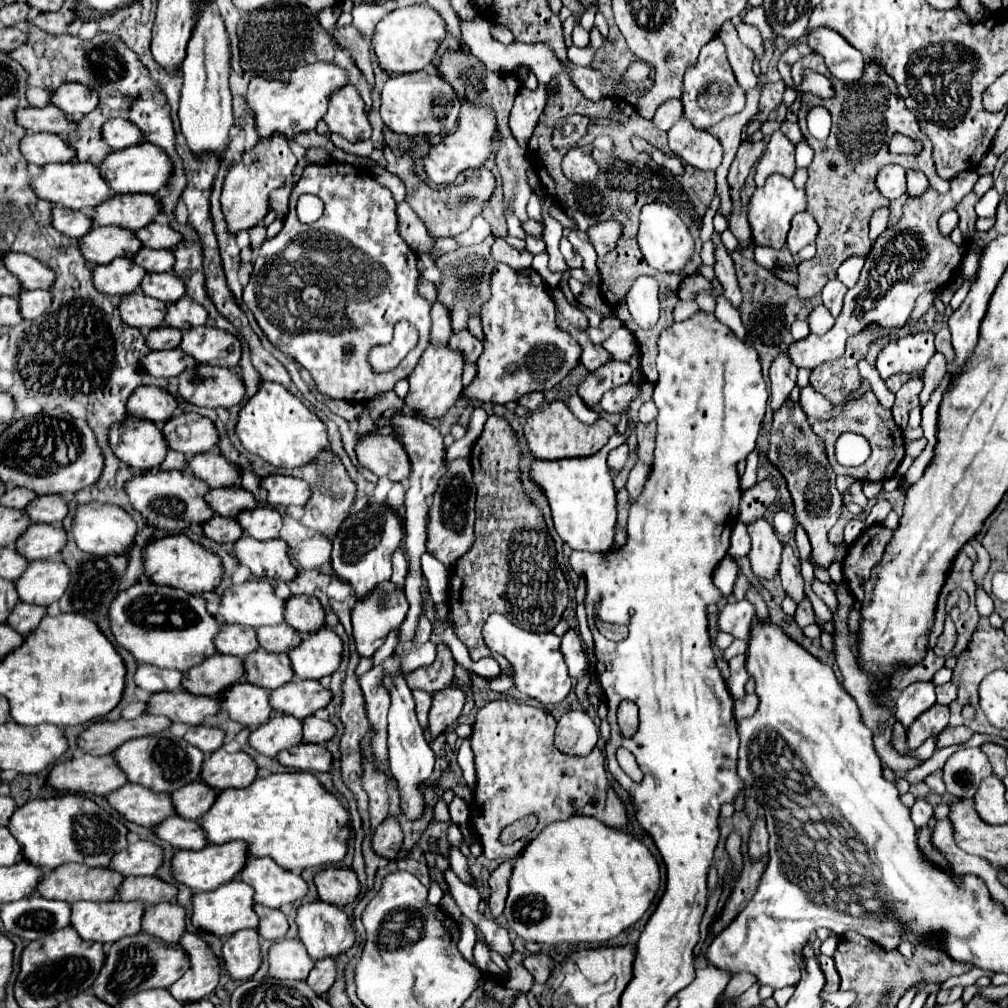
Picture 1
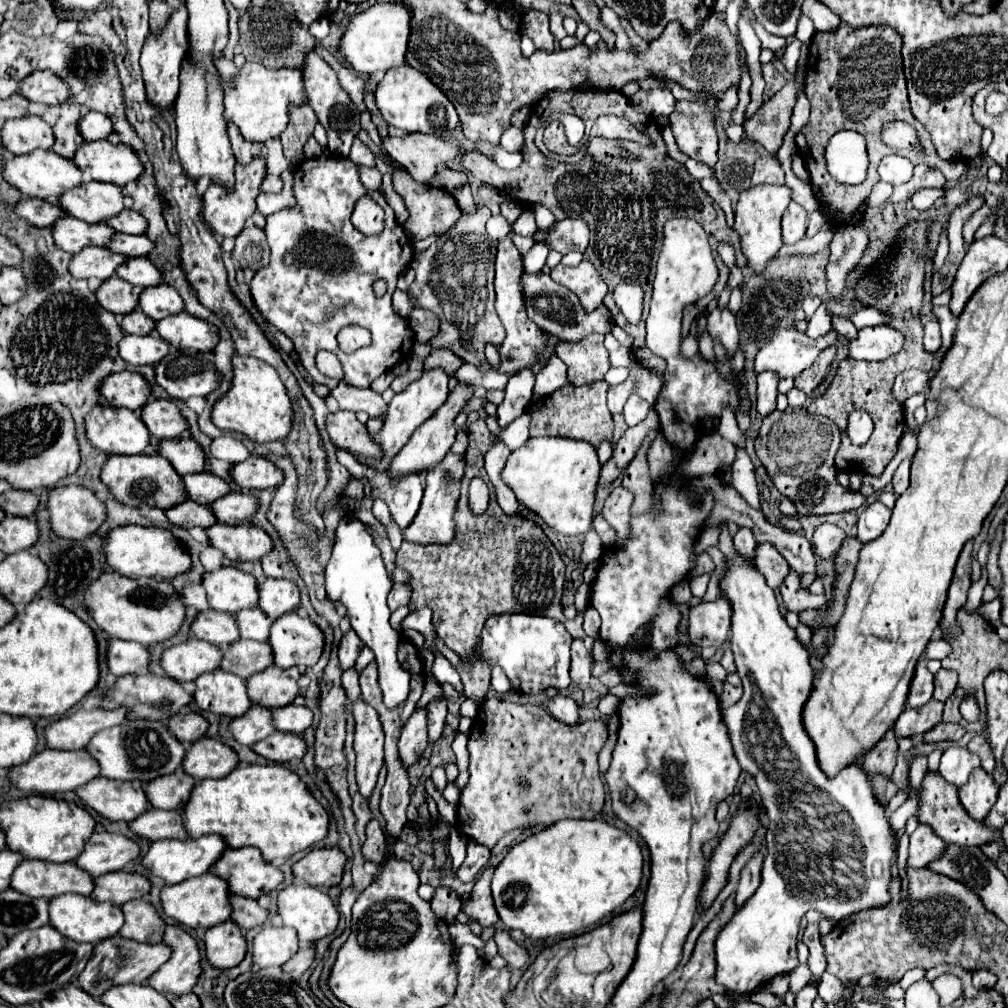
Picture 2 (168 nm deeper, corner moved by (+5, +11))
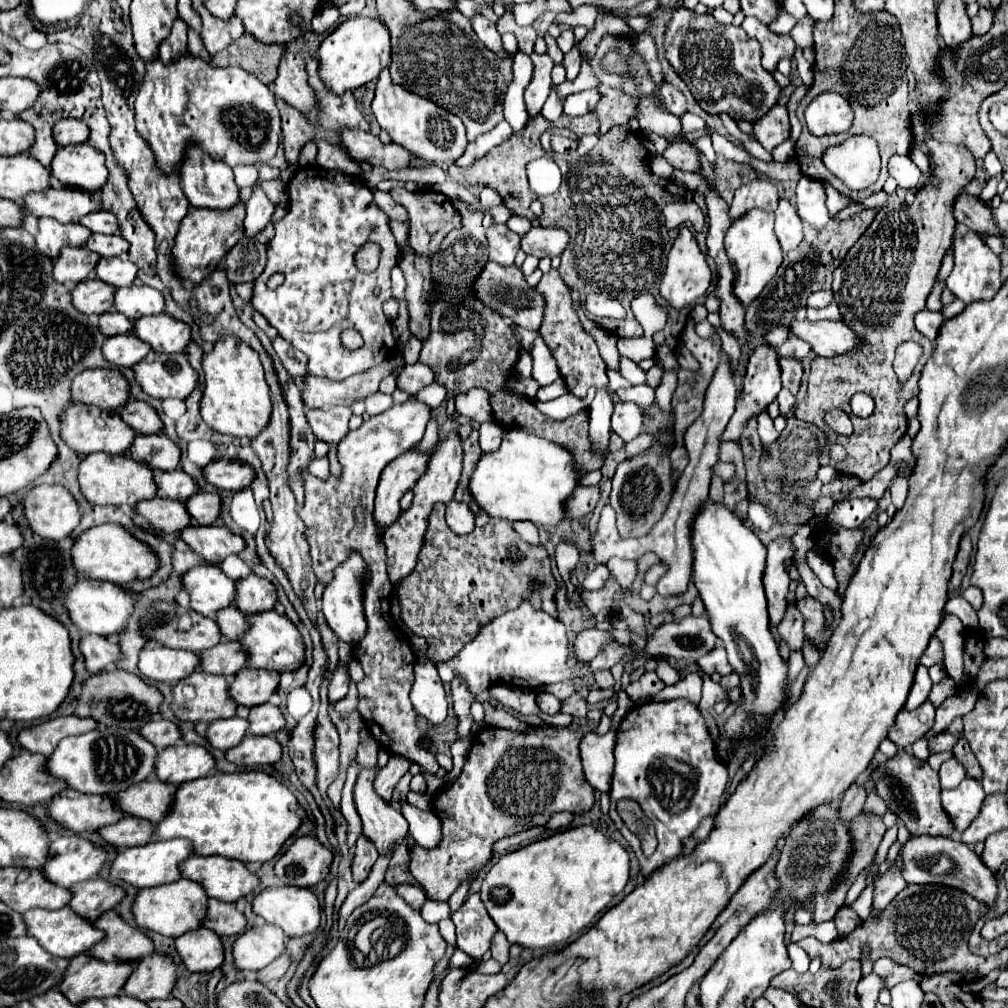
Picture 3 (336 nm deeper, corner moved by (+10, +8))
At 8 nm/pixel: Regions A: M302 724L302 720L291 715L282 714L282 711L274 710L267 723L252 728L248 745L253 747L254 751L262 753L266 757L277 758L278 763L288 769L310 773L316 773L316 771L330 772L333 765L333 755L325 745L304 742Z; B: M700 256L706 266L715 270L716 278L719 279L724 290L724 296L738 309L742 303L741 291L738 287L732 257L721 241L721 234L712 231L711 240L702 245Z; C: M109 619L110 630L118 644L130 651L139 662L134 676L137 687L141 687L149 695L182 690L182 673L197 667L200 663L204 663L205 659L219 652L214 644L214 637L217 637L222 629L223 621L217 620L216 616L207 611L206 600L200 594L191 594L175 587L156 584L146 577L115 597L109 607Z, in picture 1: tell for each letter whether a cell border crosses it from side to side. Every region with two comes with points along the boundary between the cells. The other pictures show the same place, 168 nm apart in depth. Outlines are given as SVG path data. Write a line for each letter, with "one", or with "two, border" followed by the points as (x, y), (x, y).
A: two, border (303, 742), (301, 741), (288, 749), (283, 749), (276, 757)
B: two, border (712, 240), (714, 246), (712, 268)
C: two, border (139, 663), (145, 662), (154, 666), (173, 668), (181, 674)

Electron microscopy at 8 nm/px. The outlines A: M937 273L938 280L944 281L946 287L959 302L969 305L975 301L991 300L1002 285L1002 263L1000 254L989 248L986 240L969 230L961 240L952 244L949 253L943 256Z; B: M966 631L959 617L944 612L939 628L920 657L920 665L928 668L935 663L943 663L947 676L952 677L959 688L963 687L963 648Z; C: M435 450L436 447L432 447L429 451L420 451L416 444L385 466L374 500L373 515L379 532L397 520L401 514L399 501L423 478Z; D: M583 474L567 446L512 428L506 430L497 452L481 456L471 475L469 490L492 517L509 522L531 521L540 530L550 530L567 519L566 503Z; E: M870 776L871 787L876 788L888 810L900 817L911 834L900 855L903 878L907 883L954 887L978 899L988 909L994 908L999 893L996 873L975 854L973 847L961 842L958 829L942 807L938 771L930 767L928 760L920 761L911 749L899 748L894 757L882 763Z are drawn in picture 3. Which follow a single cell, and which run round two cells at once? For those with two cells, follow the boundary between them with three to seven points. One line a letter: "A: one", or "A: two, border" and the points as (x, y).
A: two, border (952, 247), (954, 263), (945, 281)
B: two, border (934, 636), (938, 638), (942, 645), (942, 662)
C: one
D: one
E: two, border (911, 836), (935, 836), (958, 837)

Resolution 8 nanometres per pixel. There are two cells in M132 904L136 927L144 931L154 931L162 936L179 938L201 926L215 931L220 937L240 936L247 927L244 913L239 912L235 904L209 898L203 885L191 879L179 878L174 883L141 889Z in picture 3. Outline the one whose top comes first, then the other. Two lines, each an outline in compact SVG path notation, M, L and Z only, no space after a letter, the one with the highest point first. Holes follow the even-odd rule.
M179 878L174 883L139 890L132 903L132 914L136 927L144 931L154 931L162 936L179 938L203 926L209 899L203 885L191 879Z
M210 898L203 926L215 931L220 937L240 936L247 927L247 919L243 914L233 903Z

